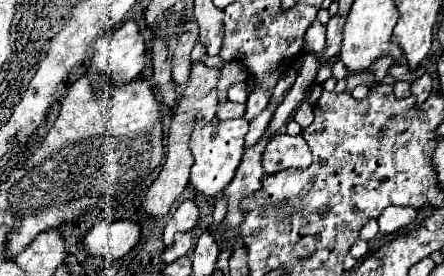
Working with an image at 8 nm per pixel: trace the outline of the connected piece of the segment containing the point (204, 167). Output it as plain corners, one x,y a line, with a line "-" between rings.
243,118
235,120
225,120
219,124
203,124
197,122
191,138
189,138
189,148
195,158
189,174
189,184
199,190
203,196
217,196
219,192
225,190
225,186
231,182
235,176
235,170
243,158
243,140
249,130
249,122

